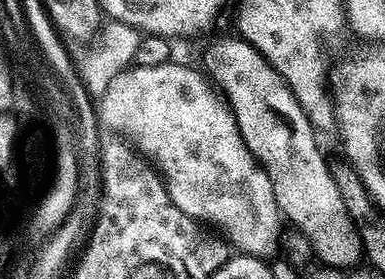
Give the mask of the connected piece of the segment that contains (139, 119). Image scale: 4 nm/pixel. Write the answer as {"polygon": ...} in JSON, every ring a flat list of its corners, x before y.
{"polygon":[[173,62,137,66,121,71,109,83,97,106,100,125,107,126,118,137,127,137,141,154,154,162,173,204,177,204,186,215,198,222,207,220,220,226,217,228,238,253,270,259,270,254,279,246,275,221,280,221,281,211,275,202,268,173,249,152,231,107,205,74,203,76,189,66]]}

